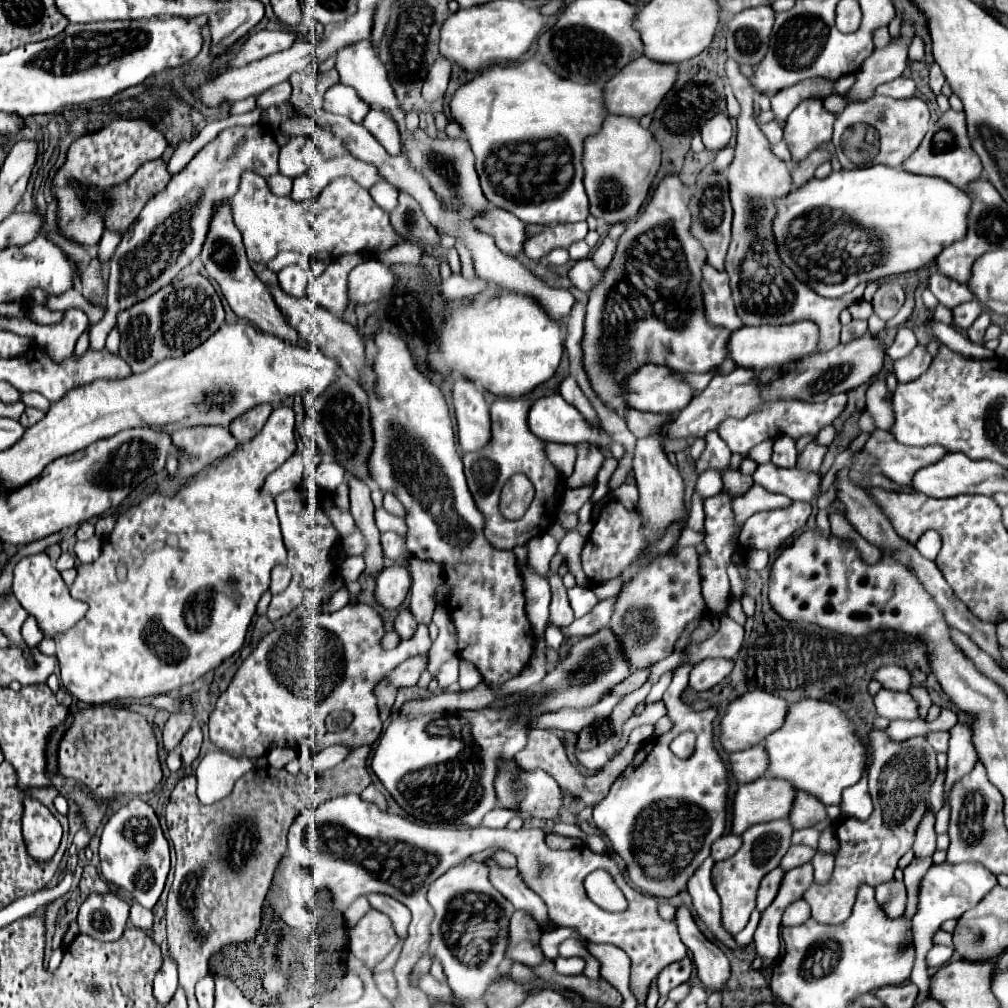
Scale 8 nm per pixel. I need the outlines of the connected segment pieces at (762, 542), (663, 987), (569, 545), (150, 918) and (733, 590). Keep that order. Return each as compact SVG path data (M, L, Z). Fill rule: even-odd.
M794 501L784 509L754 513L742 527L740 547L768 549L774 553L788 537L806 525L810 517L810 503Z
M684 957L682 961L674 961L674 963L666 965L658 975L660 995L668 995L670 989L678 987L680 983L686 983L690 979L690 969L692 969L690 957Z
M568 533L558 545L558 553L564 557L568 571L576 577L576 585L580 585L580 587L588 585L588 579L586 579L582 565L580 565L580 551L582 551L584 543L586 543L586 539L580 537L578 533Z
M134 903L132 909L130 909L130 923L132 923L134 927L138 927L138 929L148 931L148 929L152 929L152 925L154 925L154 913L152 913L150 909L144 909L142 905Z
M730 561L728 565L727 573L730 580L730 594L733 599L740 599L744 585L741 581L738 570L732 561Z

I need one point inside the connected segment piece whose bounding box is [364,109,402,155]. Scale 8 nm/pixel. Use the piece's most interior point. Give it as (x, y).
(381, 126)

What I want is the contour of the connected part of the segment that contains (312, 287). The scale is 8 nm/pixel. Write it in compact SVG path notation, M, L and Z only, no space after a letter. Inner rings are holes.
M360 253L338 257L320 277L308 283L308 297L332 315L342 317L348 307L348 273L362 261Z

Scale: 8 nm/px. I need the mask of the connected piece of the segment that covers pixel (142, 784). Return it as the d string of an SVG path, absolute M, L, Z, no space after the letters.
M110 705L88 707L74 713L74 723L58 749L58 767L62 777L82 781L94 791L94 799L104 801L134 791L136 795L150 793L162 779L158 745L148 721L138 713Z

